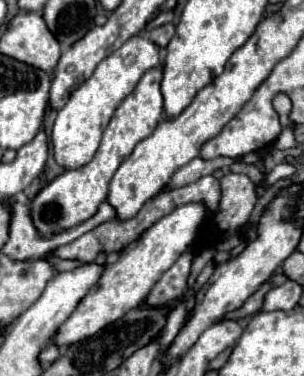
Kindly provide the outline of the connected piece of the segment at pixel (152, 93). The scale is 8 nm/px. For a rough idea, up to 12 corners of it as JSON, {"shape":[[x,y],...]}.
{"shape":[[162,66],[116,108],[92,162],[32,200],[50,238],[108,198],[122,160],[164,118]]}

